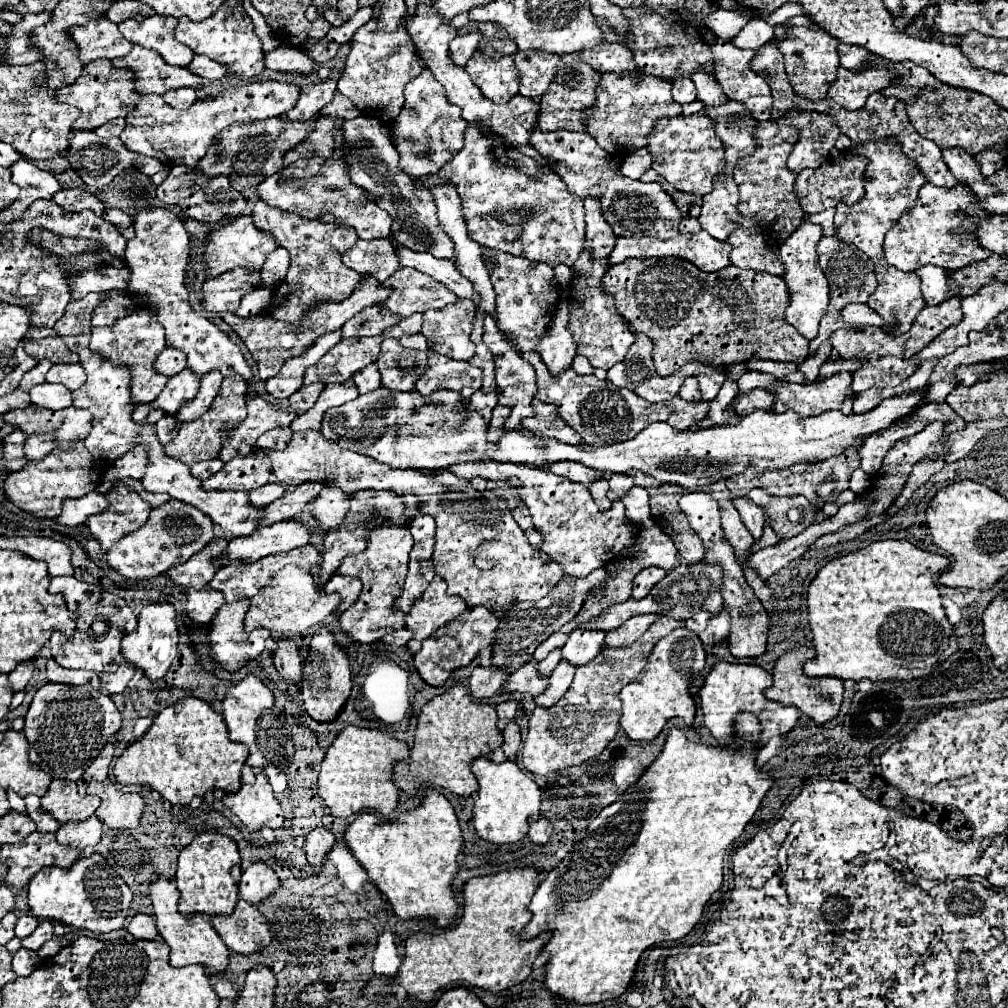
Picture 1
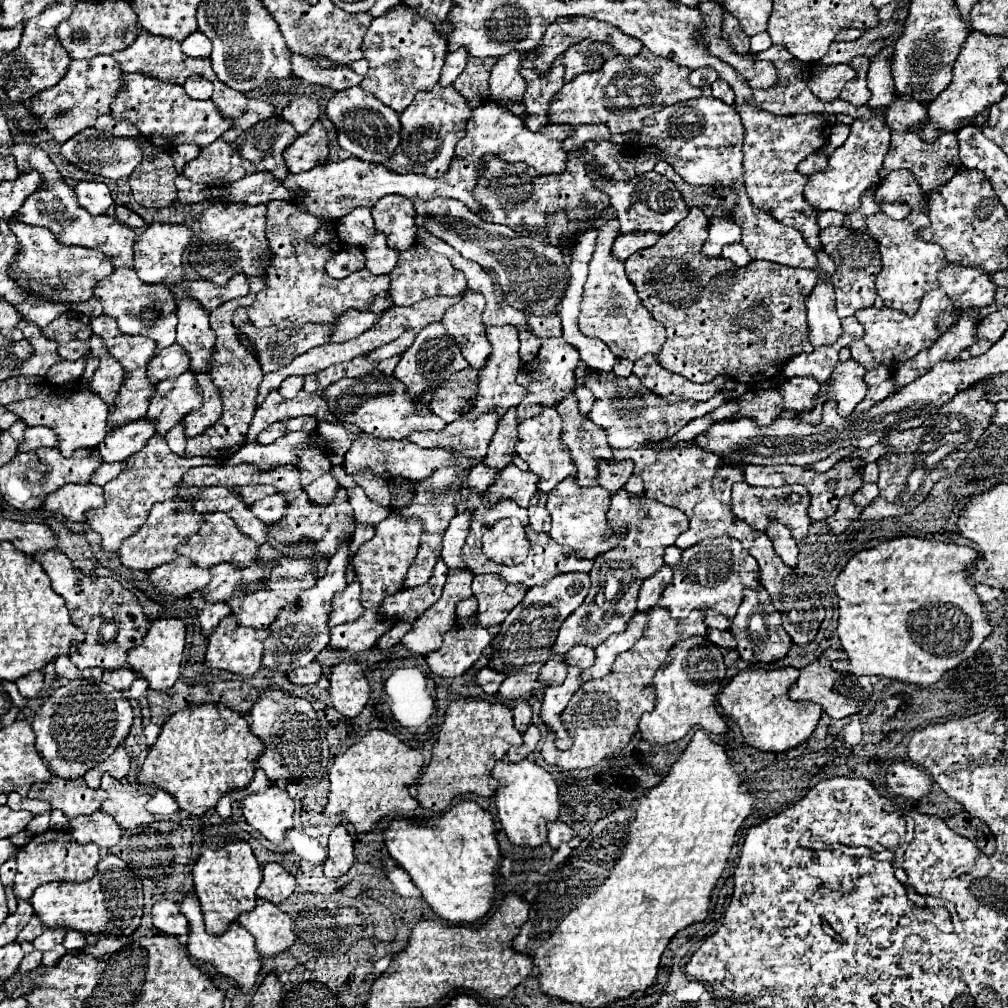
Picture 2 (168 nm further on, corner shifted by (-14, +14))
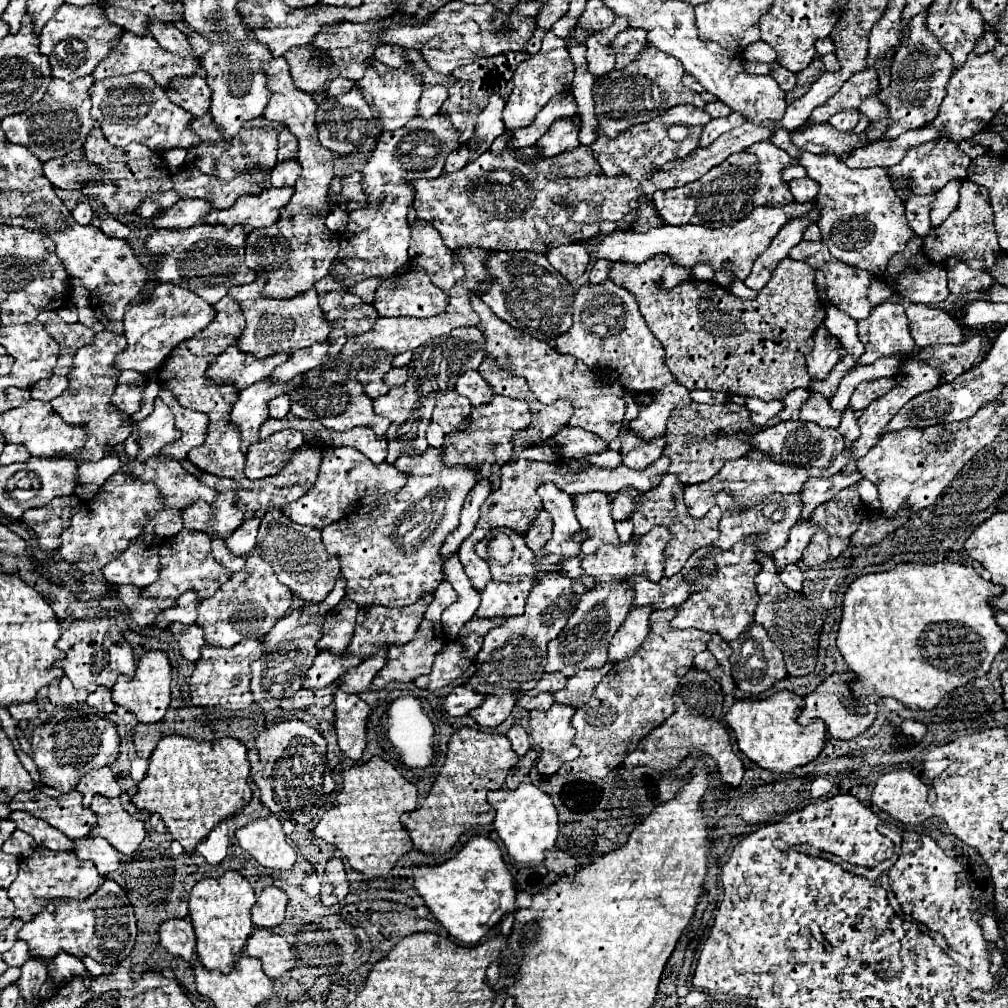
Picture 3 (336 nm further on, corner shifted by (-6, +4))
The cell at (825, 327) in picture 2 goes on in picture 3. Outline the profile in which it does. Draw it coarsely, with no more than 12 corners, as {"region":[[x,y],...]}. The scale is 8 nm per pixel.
{"region":[[824,324],[814,332],[806,356],[812,378],[826,374],[840,358],[840,340]]}

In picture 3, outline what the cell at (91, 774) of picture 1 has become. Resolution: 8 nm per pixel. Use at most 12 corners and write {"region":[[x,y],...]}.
{"region":[[100,768],[84,776],[90,794],[118,798],[120,786],[112,770]]}

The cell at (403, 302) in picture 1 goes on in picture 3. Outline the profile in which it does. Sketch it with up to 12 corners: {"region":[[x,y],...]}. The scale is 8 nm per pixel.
{"region":[[424,268],[398,270],[380,284],[380,316],[428,318],[448,294]]}

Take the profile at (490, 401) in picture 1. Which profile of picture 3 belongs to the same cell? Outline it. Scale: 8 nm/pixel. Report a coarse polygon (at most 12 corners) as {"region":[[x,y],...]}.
{"region":[[442,448],[322,530],[360,608],[414,604],[442,582],[440,546],[476,470]]}

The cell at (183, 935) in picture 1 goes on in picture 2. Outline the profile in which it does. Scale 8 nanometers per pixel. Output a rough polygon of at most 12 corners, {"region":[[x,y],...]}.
{"region":[[196,896],[180,902],[188,952],[242,992],[256,984],[262,956],[240,924],[210,936]]}

